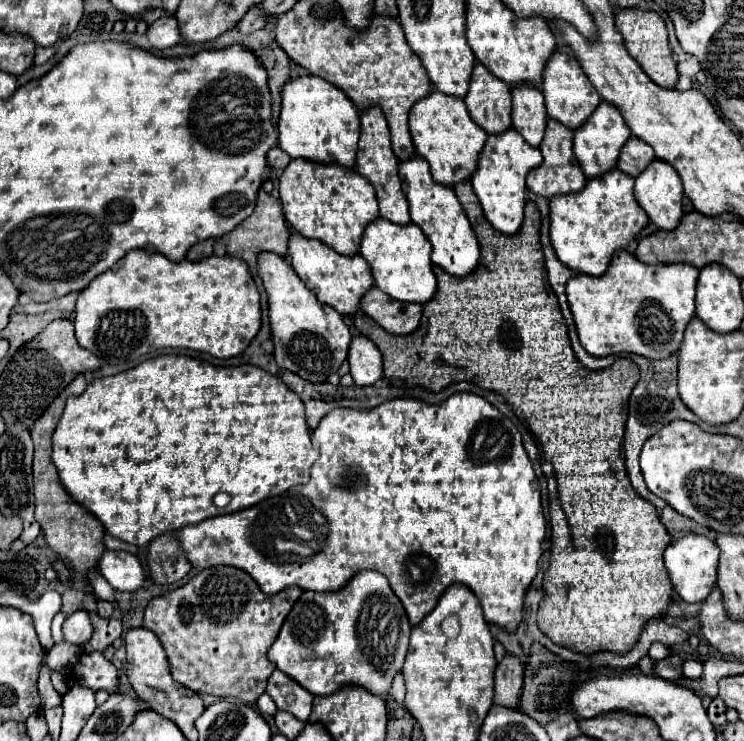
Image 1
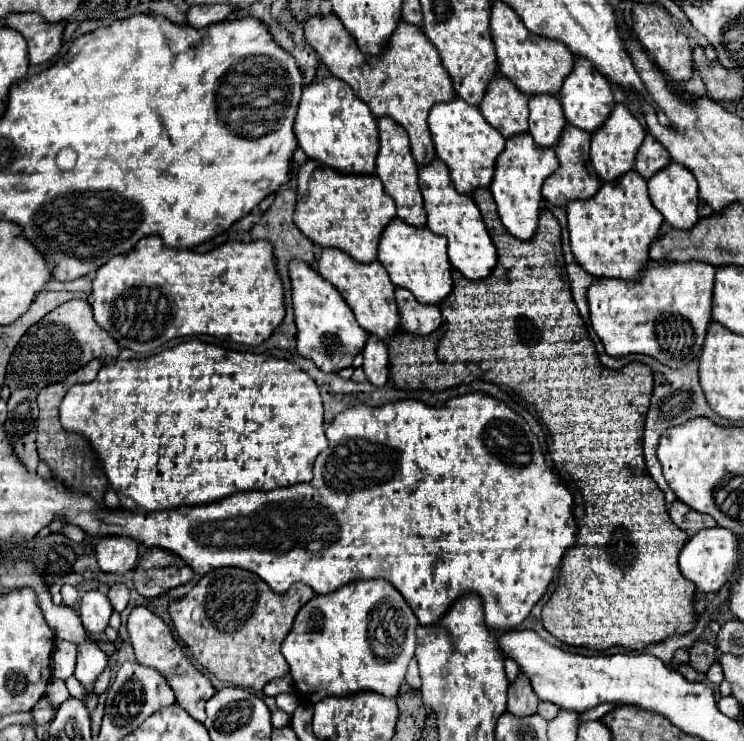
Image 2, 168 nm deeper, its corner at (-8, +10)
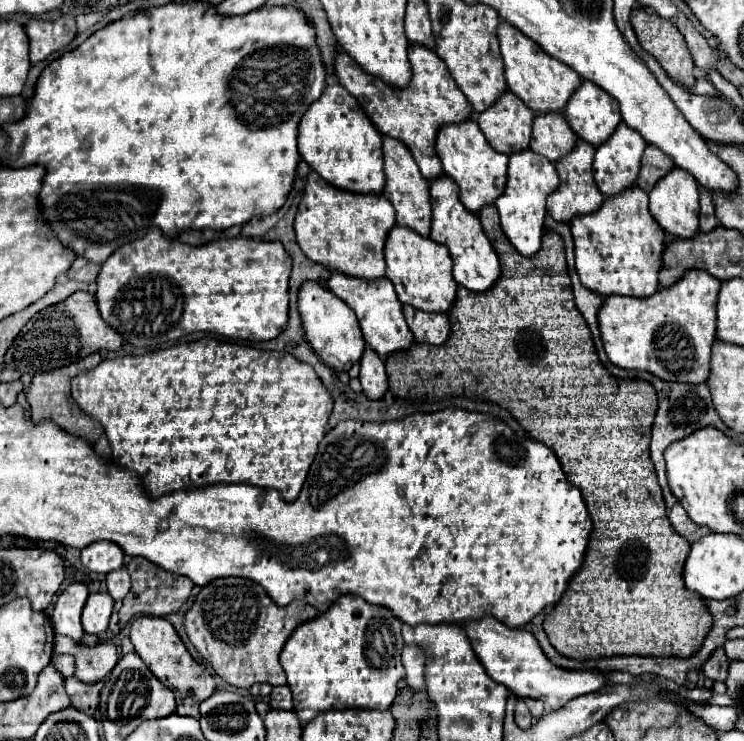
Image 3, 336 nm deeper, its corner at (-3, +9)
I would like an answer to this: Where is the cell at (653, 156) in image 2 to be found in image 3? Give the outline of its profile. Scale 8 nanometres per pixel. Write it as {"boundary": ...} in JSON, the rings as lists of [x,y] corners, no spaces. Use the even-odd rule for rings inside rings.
{"boundary":[[[647,145],[645,153],[643,153],[643,161],[641,161],[641,173],[637,179],[637,187],[643,189],[645,193],[649,193],[653,189],[653,185],[659,179],[663,179],[671,169],[673,169],[671,157],[667,157],[661,149]]]}

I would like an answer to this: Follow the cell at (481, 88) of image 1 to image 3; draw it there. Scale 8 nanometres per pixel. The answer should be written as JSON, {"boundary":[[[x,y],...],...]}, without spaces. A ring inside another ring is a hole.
{"boundary":[[[507,91],[487,111],[479,113],[477,123],[493,149],[511,155],[529,147],[533,119],[535,113]]]}

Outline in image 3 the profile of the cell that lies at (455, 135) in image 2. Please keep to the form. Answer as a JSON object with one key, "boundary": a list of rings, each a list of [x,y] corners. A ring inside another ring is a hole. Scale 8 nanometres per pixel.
{"boundary":[[[473,119],[455,123],[455,125],[443,125],[437,135],[435,149],[443,163],[445,175],[451,177],[459,185],[459,191],[461,191],[459,197],[467,211],[479,213],[479,209],[483,209],[483,205],[489,205],[489,203],[493,205],[495,197],[499,197],[499,193],[503,193],[505,183],[507,183],[509,157],[491,149],[491,145],[487,143],[479,125]]]}

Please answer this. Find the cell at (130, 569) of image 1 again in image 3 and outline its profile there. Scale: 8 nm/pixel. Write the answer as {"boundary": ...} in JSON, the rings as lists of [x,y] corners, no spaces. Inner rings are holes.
{"boundary":[[[95,541],[81,551],[81,561],[87,569],[95,573],[111,573],[123,567],[125,553],[109,541]]]}

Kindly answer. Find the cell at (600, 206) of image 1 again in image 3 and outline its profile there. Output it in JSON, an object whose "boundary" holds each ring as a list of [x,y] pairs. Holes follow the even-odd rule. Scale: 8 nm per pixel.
{"boundary":[[[631,187],[617,197],[605,197],[599,211],[591,215],[581,215],[571,221],[571,233],[575,239],[575,265],[577,273],[583,285],[587,289],[595,289],[601,297],[611,295],[625,295],[625,297],[651,297],[659,289],[657,273],[663,267],[661,255],[663,255],[663,239],[665,231],[659,227],[659,223],[649,213],[649,197],[639,187]]]}

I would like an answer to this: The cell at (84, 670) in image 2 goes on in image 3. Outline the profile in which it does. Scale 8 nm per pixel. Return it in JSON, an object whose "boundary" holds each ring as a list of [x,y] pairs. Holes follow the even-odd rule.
{"boundary":[[[71,583],[57,599],[55,611],[51,617],[55,633],[67,635],[79,643],[81,635],[85,633],[81,627],[81,609],[87,601],[89,589],[85,583]]]}

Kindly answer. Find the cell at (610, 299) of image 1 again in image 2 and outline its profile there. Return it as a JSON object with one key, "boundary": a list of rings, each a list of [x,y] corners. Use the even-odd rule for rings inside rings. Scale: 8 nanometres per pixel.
{"boundary":[[[648,262],[638,280],[594,280],[588,288],[588,308],[594,332],[608,356],[648,354],[670,368],[682,368],[700,356],[706,328],[712,320],[712,264]]]}

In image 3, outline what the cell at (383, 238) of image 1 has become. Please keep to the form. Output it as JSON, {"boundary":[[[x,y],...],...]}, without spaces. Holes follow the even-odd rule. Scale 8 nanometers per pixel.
{"boundary":[[[395,225],[385,243],[385,261],[387,261],[385,277],[393,283],[401,303],[431,313],[447,313],[455,303],[457,283],[451,275],[453,261],[445,245],[439,245],[429,237],[421,237],[413,229]]]}

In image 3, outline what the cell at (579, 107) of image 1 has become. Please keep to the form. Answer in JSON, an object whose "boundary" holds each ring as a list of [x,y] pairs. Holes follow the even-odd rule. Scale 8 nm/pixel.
{"boundary":[[[591,81],[581,83],[569,99],[563,115],[579,139],[595,147],[607,141],[621,123],[619,103]]]}

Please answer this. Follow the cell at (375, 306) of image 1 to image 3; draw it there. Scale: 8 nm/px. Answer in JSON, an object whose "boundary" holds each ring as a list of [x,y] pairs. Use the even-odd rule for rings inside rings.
{"boundary":[[[405,305],[405,319],[419,343],[443,345],[451,333],[451,321],[445,313],[425,313]]]}

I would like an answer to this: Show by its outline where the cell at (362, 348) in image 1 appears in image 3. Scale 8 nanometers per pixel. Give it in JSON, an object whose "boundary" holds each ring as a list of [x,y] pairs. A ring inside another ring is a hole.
{"boundary":[[[365,349],[361,359],[361,375],[359,375],[363,393],[369,399],[381,399],[387,393],[387,373],[383,359],[373,351]]]}

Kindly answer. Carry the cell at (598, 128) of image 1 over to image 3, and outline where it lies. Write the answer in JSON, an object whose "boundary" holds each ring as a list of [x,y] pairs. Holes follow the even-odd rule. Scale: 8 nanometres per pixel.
{"boundary":[[[621,123],[617,127],[617,131],[601,147],[597,147],[595,161],[593,161],[593,175],[595,175],[597,187],[603,195],[607,195],[607,197],[619,195],[625,189],[635,185],[639,167],[641,167],[641,155],[643,155],[645,147],[647,147],[647,143],[643,141],[643,137],[639,133],[635,133],[635,129],[627,127],[625,123]]]}

